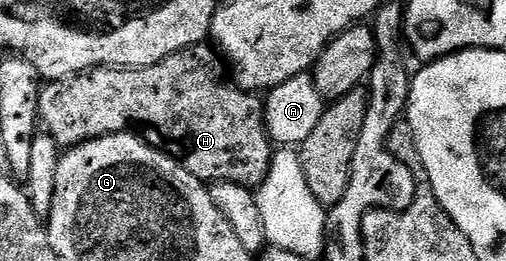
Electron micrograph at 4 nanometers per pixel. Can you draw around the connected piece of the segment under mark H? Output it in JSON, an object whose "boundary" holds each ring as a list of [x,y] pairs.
{"boundary":[[[203,42],[188,46],[152,66],[91,68],[89,72],[49,81],[39,93],[41,127],[63,149],[117,132],[135,132],[159,152],[173,156],[197,180],[232,182],[251,190],[257,189],[264,182],[276,151],[266,129],[264,100],[261,95],[245,92],[231,82],[227,73],[226,76],[222,73],[222,64],[224,68],[223,57],[209,43]]]}

